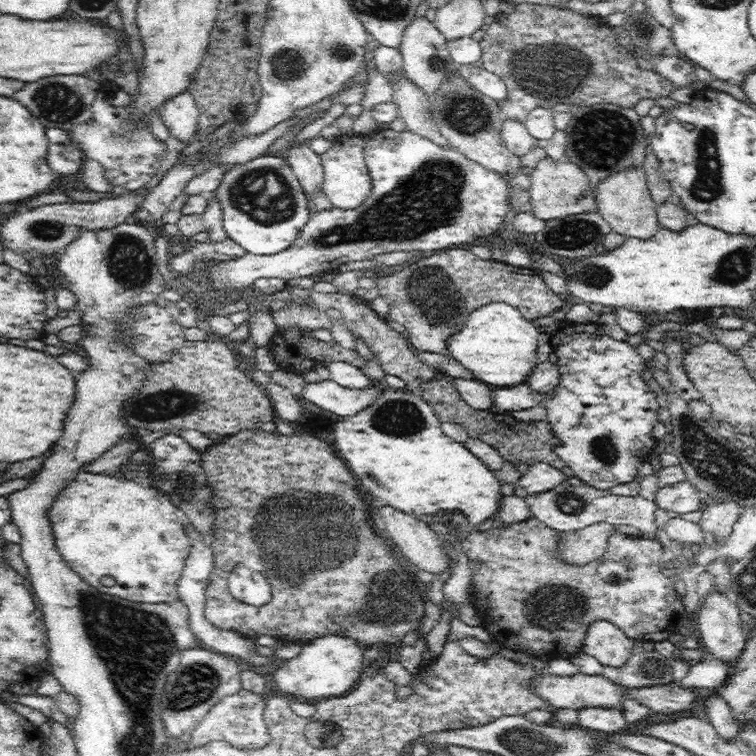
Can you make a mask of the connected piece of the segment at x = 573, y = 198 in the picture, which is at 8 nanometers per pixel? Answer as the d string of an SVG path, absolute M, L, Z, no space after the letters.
M547 156L538 162L529 178L530 212L542 220L554 220L597 210L595 189L591 188L588 175L568 160L552 161Z

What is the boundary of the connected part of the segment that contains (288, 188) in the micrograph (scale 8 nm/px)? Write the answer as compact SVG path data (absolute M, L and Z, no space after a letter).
M260 156L256 161L226 171L215 194L222 209L222 224L227 236L242 246L245 252L255 255L276 254L292 246L311 215L307 205L309 197L303 191L298 177L287 160L278 156Z

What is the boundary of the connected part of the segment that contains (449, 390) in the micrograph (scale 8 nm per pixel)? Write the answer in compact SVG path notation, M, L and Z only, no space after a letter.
M428 375L427 381L420 383L421 397L429 403L440 422L455 422L465 428L472 438L478 438L492 445L506 461L518 466L520 462L526 462L529 466L536 462L546 462L550 466L562 470L567 464L555 453L559 445L557 436L553 433L548 421L524 422L516 420L514 416L506 412L495 412L491 409L480 410L472 408L458 392L452 383L452 379L443 376L439 379Z

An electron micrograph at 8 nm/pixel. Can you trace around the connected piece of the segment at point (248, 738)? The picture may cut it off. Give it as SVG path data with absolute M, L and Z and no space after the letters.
M244 687L236 694L224 696L218 704L214 704L206 716L195 726L191 732L190 747L205 745L207 742L224 741L238 750L258 750L264 748L271 741L263 712L265 709L264 694L246 690Z

